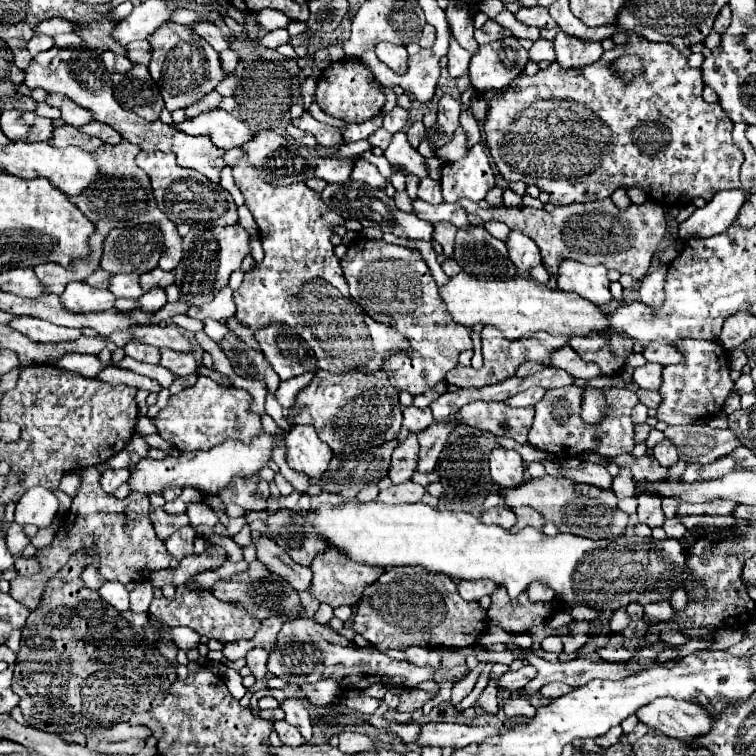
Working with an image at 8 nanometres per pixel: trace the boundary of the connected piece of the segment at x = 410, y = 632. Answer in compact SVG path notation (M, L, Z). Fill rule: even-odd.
M404 566L386 570L372 586L368 586L358 604L352 628L366 638L376 650L422 648L466 648L474 646L488 628L486 610L478 602L460 598L452 578L430 574L420 566Z

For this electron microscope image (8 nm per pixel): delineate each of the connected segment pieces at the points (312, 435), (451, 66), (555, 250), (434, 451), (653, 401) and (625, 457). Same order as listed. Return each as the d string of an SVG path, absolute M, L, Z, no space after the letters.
M294 426L284 440L288 448L288 466L292 470L310 478L318 478L326 472L328 462L332 460L332 450L320 442L312 426Z
M450 38L450 50L446 54L448 58L448 72L452 78L458 78L460 74L464 74L468 70L470 64L470 54L456 42L456 38Z
M610 198L596 202L578 202L568 206L558 206L552 212L540 208L486 208L476 210L484 222L500 220L514 230L528 234L540 248L542 262L556 272L556 264L562 260L576 260L582 264L604 264L608 270L618 270L620 274L630 274L634 280L646 276L652 256L658 250L660 240L666 234L664 208L652 200L644 204L630 204L626 210L614 206Z
M436 422L418 434L420 442L420 460L416 472L432 472L438 456L446 444L448 434L454 430L454 422Z
M640 388L636 394L638 394L640 402L642 402L644 406L648 406L648 408L658 408L660 402L662 402L662 398L660 398L658 392L650 392L650 390L642 390L642 388Z
M622 454L622 458L608 458L610 462L616 462L620 468L630 468L634 478L640 480L666 480L670 474L666 468L660 468L654 458L632 458L630 454Z

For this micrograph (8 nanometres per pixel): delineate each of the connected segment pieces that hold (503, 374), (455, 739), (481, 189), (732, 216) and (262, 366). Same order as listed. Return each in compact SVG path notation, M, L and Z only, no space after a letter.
M484 326L480 335L482 354L484 355L482 386L498 384L498 382L504 382L506 378L512 378L516 374L516 368L522 362L534 360L534 362L548 364L548 354L552 354L552 350L556 350L556 346L562 346L562 344L568 342L568 338L556 338L556 336L550 336L550 334L544 334L544 332L536 332L534 336L526 336L526 338L520 338L520 340L508 340L494 326Z
M422 724L418 746L452 746L464 748L468 744L480 744L484 738L498 734L494 726L466 726L466 724Z
M476 144L462 160L444 164L440 186L444 202L456 202L460 198L484 200L486 192L494 188L494 172L484 146Z
M742 188L718 192L704 208L698 208L688 220L680 224L678 236L682 240L688 240L688 238L710 238L722 234L736 220L738 208L746 200L748 196Z
M232 330L222 338L218 344L222 352L232 362L232 368L242 378L256 378L264 380L268 384L268 392L274 392L280 384L278 374L272 370L272 366L266 362L264 354L260 350L250 348L246 342L242 342Z

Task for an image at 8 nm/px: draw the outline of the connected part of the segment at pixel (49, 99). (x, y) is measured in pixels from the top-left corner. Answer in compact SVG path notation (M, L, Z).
M48 94L46 96L46 104L50 104L50 106L60 110L60 118L64 120L64 124L80 128L80 126L84 126L84 122L92 120L92 114L88 114L88 110L72 104L72 100L62 96L62 94Z

